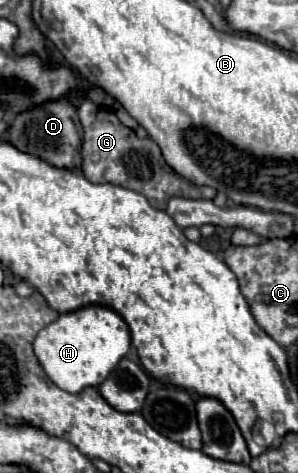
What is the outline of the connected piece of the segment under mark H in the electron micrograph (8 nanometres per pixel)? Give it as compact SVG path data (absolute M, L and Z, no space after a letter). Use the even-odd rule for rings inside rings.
M86 305L86 307L80 307L70 313L60 313L58 319L52 321L50 325L42 327L34 339L34 353L36 353L44 373L48 375L48 379L54 385L58 385L60 389L64 389L68 393L78 393L84 387L98 387L108 377L108 373L118 365L122 355L128 353L128 349L130 349L130 329L128 329L126 321L122 319L120 313L116 313L114 309L104 307L104 305Z

